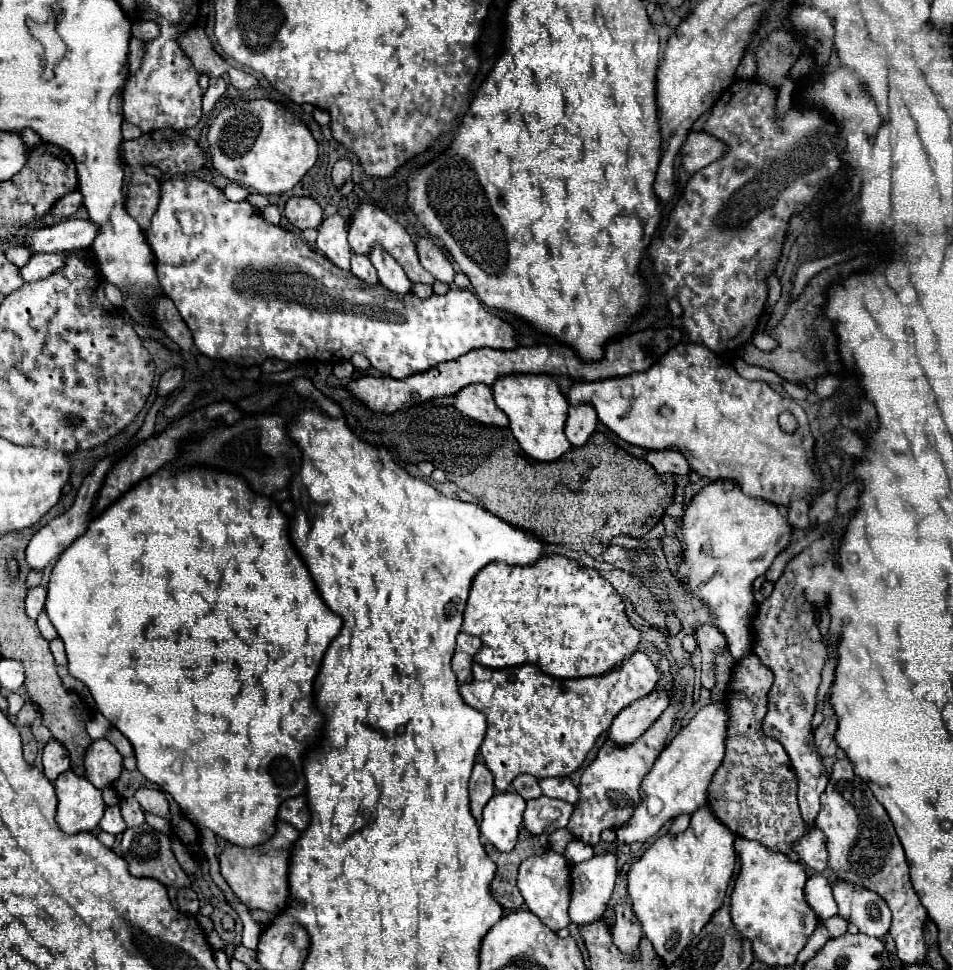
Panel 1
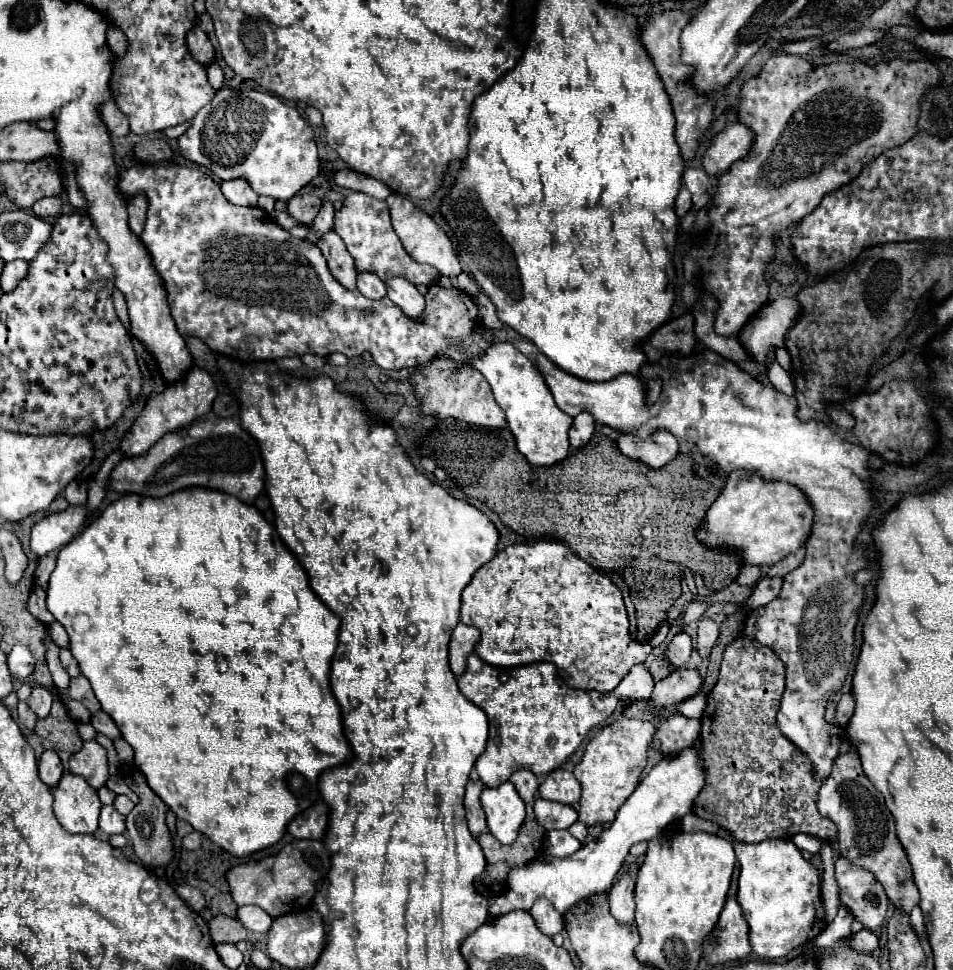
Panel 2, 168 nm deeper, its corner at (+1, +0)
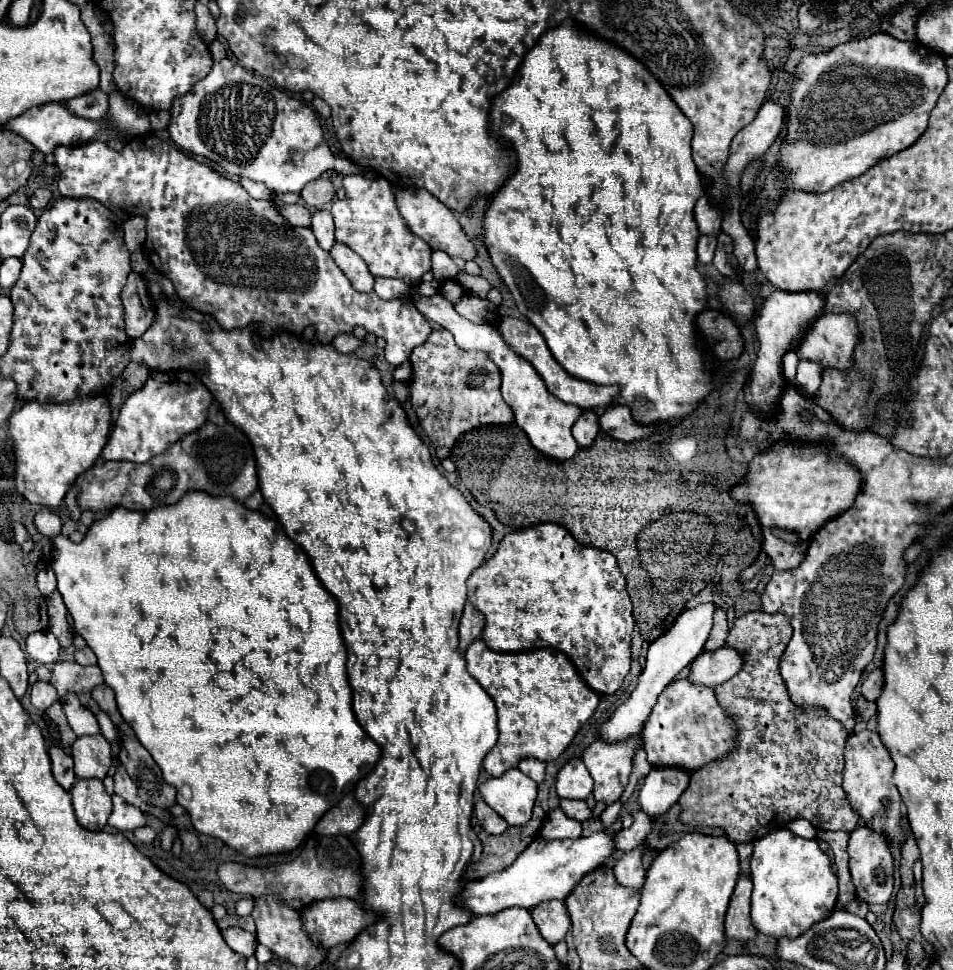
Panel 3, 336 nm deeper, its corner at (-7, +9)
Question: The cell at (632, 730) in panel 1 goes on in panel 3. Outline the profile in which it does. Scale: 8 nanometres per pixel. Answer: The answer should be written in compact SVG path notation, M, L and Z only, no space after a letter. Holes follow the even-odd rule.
M720 647L716 651L702 651L690 665L688 679L696 685L716 689L718 685L732 679L742 667L742 657L730 649Z

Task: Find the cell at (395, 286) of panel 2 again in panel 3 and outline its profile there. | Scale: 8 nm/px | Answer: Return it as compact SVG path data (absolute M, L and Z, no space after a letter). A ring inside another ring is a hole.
M414 293L412 299L414 299L416 309L426 319L436 321L438 325L442 325L444 329L448 329L454 335L458 347L462 347L466 351L468 349L486 351L488 357L498 365L498 369L502 373L502 397L512 407L516 425L528 435L530 443L540 453L556 457L556 459L570 459L578 451L578 443L572 437L572 425L582 415L582 409L576 405L562 403L560 399L554 399L554 395L550 395L550 391L546 391L546 383L542 383L542 379L538 377L534 367L530 367L530 361L522 359L516 351L512 351L512 347L502 339L500 331L494 325L488 325L488 323L472 325L470 321L460 317L454 311L454 305L450 301L446 301L442 295L424 297L424 295Z

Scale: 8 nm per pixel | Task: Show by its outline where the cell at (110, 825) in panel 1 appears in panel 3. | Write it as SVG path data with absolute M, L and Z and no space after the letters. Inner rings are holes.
M112 795L112 801L114 801L114 809L112 809L112 815L108 817L108 825L116 827L120 831L134 831L136 827L146 825L144 813L138 807L128 805L118 795Z

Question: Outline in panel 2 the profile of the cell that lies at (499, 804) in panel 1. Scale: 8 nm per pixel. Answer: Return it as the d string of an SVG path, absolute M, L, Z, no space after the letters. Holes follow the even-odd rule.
M502 782L498 788L484 788L480 802L496 840L500 844L512 844L526 816L524 800L518 796L514 784Z

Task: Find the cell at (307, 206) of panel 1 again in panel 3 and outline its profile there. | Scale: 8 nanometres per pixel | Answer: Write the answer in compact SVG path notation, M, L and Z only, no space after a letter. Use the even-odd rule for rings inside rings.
M316 179L316 181L310 181L302 193L300 193L302 201L312 207L312 209L322 209L326 203L332 201L334 197L334 187L330 183L330 179Z

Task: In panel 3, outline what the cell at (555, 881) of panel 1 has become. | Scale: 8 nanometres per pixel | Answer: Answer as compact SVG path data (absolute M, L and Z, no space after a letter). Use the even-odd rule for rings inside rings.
M562 901L542 903L534 909L530 909L530 913L532 913L534 923L538 925L542 937L550 945L554 945L554 943L558 943L560 939L566 937L566 933L570 929L570 917L568 917L566 905Z

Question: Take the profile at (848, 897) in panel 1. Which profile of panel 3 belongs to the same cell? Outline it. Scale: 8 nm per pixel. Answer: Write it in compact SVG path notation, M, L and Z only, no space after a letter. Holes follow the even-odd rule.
M858 827L858 829L854 829L854 833L850 833L848 855L850 855L850 873L852 873L858 901L864 901L868 905L888 903L890 895L892 895L894 859L892 859L890 845L886 843L886 839L868 827Z

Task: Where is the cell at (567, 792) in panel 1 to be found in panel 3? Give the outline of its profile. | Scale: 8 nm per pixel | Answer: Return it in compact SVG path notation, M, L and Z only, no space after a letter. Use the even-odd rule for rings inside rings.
M570 759L558 771L556 793L566 799L586 799L592 793L592 777L582 759Z

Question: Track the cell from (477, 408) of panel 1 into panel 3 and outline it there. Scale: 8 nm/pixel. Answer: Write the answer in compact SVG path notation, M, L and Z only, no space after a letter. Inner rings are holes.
M432 331L430 337L414 347L410 355L414 369L410 399L422 429L436 449L438 459L446 459L454 441L478 425L504 425L514 419L510 405L498 391L502 375L484 351L464 351L454 343L450 331Z

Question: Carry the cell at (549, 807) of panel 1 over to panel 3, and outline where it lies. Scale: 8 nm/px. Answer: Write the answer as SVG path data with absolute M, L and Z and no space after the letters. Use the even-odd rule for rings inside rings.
M560 799L560 809L564 811L566 817L576 819L576 821L586 821L590 819L590 807L586 801L576 801L576 799Z

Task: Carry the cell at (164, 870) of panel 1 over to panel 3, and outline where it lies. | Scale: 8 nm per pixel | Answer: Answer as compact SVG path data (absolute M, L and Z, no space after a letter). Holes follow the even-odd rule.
M122 735L118 759L126 767L130 779L134 779L138 795L146 805L156 805L162 811L168 811L176 805L176 789L164 783L160 767L136 737Z

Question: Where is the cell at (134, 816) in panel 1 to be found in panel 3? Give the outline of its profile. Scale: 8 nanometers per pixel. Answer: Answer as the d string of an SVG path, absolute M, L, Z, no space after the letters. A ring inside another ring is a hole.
M120 767L114 775L114 787L116 787L116 793L130 805L140 805L140 799L138 799L138 793L136 793L136 785L132 783L132 779L128 777L126 769Z

